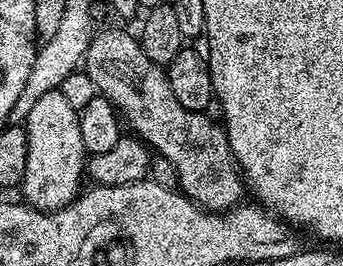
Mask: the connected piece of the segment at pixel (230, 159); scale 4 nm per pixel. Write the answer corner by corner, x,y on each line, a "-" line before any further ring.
104,30
100,34
99,31
84,53
82,69
90,76
90,80
94,80
97,91
112,101
112,105
123,116
127,125
129,122
136,129
133,130
135,137
147,143
159,157
165,158
177,170
179,193
185,194
197,206
213,212
227,212
243,199
240,197
246,194
246,183
232,154
228,131
217,119
215,122
214,119
207,118
209,116
207,113
187,111
178,104
178,99
170,88
167,69
146,56
135,33
127,34
124,30

